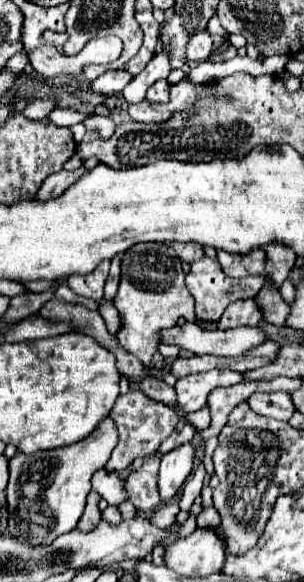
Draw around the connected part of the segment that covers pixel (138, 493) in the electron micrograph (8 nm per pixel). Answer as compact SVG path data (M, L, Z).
M150 454L142 468L132 472L128 480L124 482L124 490L128 494L128 502L134 504L138 512L154 512L160 504L158 488L156 488L156 466L160 458L156 454Z

